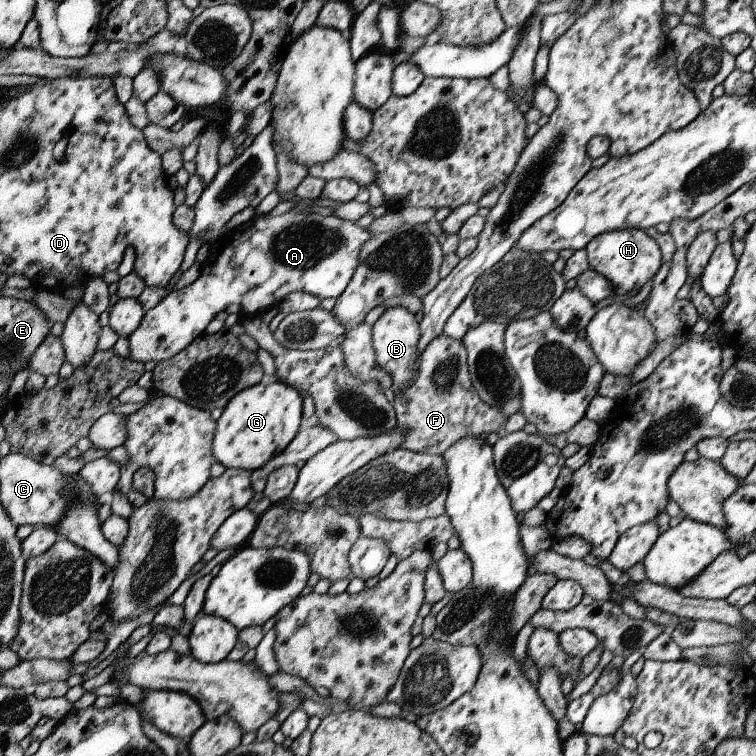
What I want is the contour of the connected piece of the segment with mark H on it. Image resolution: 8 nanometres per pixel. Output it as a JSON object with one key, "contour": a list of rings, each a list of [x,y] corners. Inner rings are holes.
{"contour":[[[618,229],[617,231],[605,232],[590,240],[585,249],[589,260],[589,268],[604,275],[613,285],[615,289],[614,300],[617,297],[628,294],[628,292],[632,292],[635,288],[641,289],[648,280],[652,280],[655,277],[655,274],[664,264],[658,243],[648,236],[647,231],[642,229]]]}

